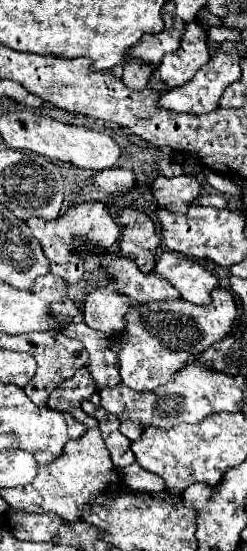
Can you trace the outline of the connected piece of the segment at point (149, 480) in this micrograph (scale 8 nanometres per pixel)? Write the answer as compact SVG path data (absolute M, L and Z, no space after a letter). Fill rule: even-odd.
M137 463L123 469L123 479L131 489L139 489L139 491L147 491L147 493L165 491L163 479L159 479L159 475L151 475L149 471L141 469Z

